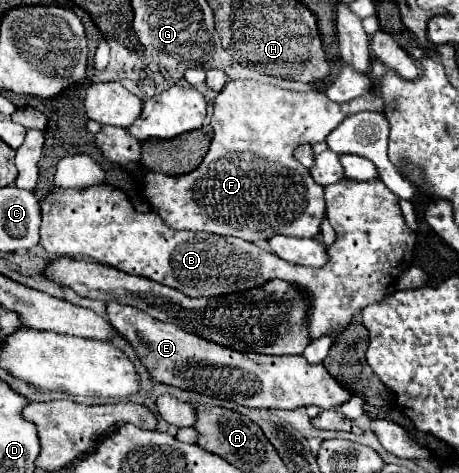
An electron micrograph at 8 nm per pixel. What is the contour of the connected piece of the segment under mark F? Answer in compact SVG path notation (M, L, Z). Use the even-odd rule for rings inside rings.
M231 80L215 98L215 112L211 120L213 140L209 152L205 154L203 162L187 174L167 176L161 172L143 170L139 140L133 138L125 128L101 126L101 132L95 134L95 144L101 150L103 158L131 174L141 198L151 206L151 212L159 214L163 222L173 230L203 230L221 236L237 236L251 242L267 240L277 234L295 238L315 238L321 232L321 218L325 214L323 186L319 186L311 178L309 170L297 162L297 158L293 156L295 148L303 142L325 140L327 134L339 126L339 122L343 122L347 116L355 112L383 112L383 108L383 100L373 92L337 104L331 102L323 92L291 92L255 80Z

